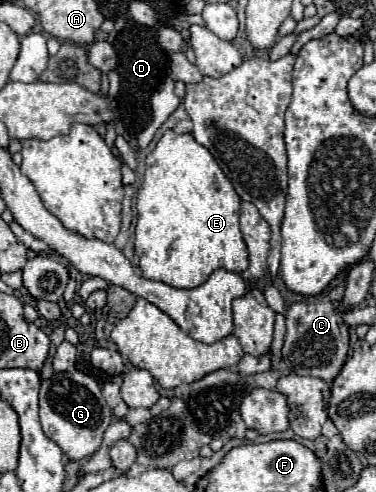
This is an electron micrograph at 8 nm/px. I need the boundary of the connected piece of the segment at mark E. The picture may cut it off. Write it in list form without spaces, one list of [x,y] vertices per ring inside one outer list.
[[[172,130],[164,132],[164,136],[160,138],[160,142],[156,144],[156,148],[146,156],[146,172],[144,172],[144,180],[142,180],[142,186],[138,190],[138,200],[136,200],[136,212],[138,212],[138,224],[136,224],[136,242],[134,242],[134,248],[136,248],[136,254],[140,256],[140,270],[142,270],[142,276],[144,278],[150,278],[150,280],[158,280],[158,282],[164,282],[168,286],[174,286],[174,288],[196,288],[200,284],[204,284],[208,280],[208,276],[218,270],[218,268],[226,268],[230,272],[236,272],[240,274],[242,270],[248,268],[248,250],[246,250],[246,244],[244,244],[244,238],[242,238],[242,232],[238,228],[238,216],[240,216],[240,196],[236,194],[236,190],[232,188],[230,180],[224,176],[224,172],[220,170],[220,166],[216,164],[216,160],[212,158],[212,154],[194,140],[192,134],[176,134]]]

